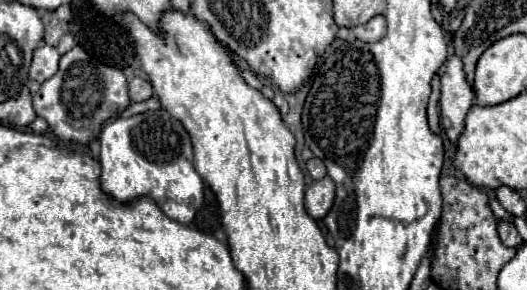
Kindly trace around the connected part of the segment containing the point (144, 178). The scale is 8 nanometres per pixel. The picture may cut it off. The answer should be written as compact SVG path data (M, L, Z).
M146 111L128 119L112 119L104 125L100 135L100 165L102 165L102 189L118 201L134 201L142 195L152 197L160 209L174 221L188 225L200 201L204 201L204 181L192 167L192 141L184 125L168 111Z

